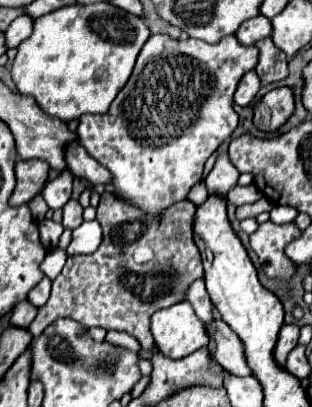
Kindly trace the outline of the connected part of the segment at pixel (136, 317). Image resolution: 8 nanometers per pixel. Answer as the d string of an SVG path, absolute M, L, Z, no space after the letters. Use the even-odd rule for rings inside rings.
M105 192L97 208L97 222L103 228L101 246L89 256L67 258L65 268L53 280L49 302L37 312L29 326L31 336L37 338L57 318L71 318L87 328L101 326L105 330L125 330L141 342L143 350L153 348L155 342L149 330L151 314L183 302L191 282L203 276L199 248L193 240L195 208L197 206L189 200L181 200L157 218ZM141 242L155 248L155 258L149 264L133 262L133 250Z

